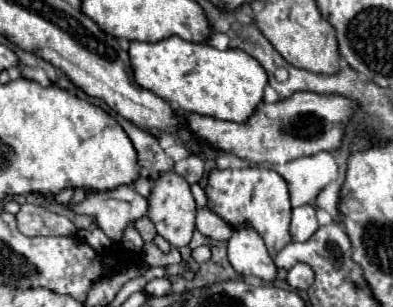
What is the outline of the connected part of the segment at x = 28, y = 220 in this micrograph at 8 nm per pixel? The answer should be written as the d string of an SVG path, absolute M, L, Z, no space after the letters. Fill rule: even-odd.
M26 203L18 211L16 219L18 219L18 229L28 237L36 237L36 235L76 235L76 225L68 217L58 215L58 213L54 213L46 207Z

